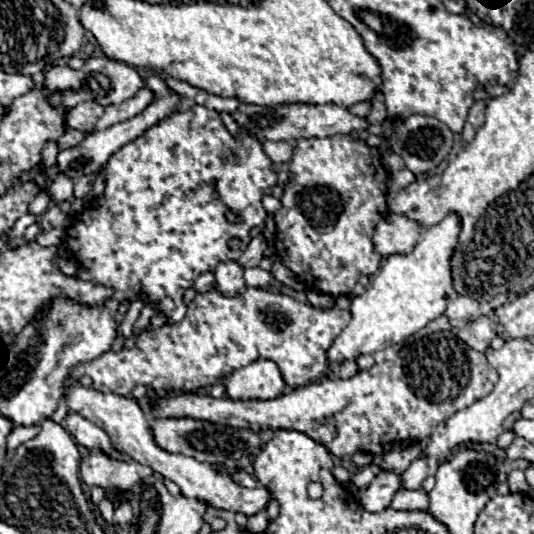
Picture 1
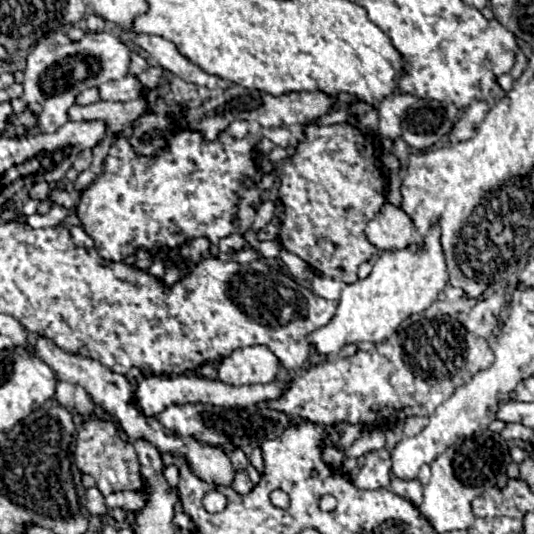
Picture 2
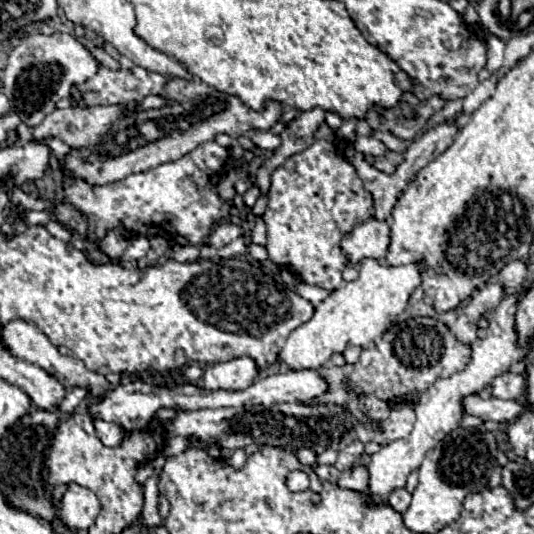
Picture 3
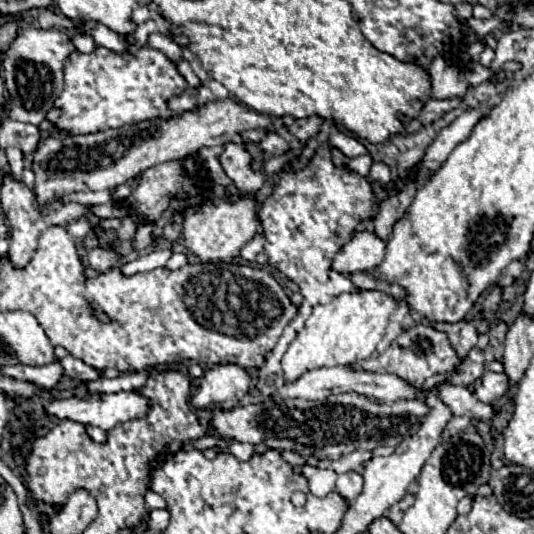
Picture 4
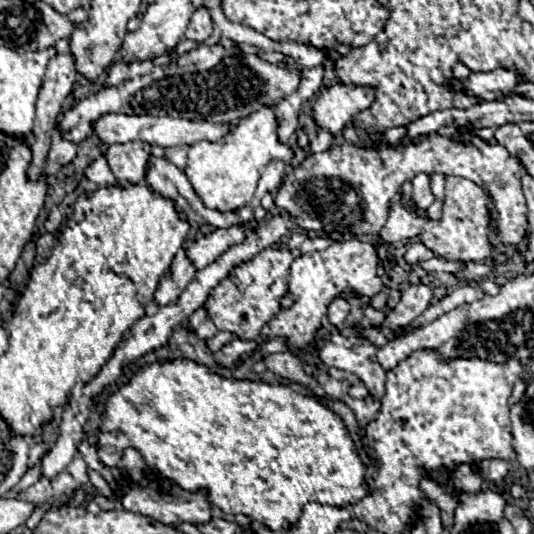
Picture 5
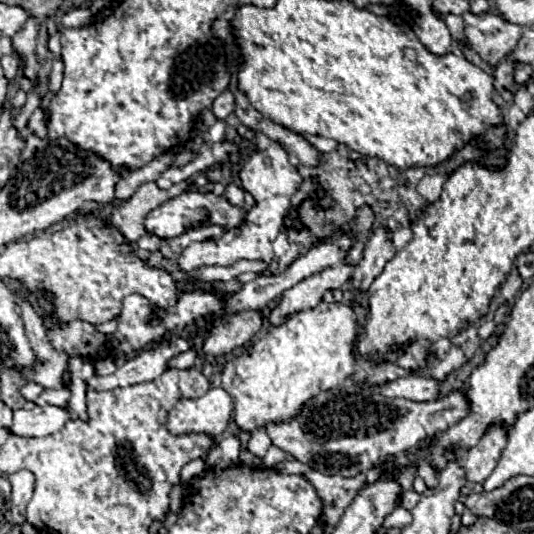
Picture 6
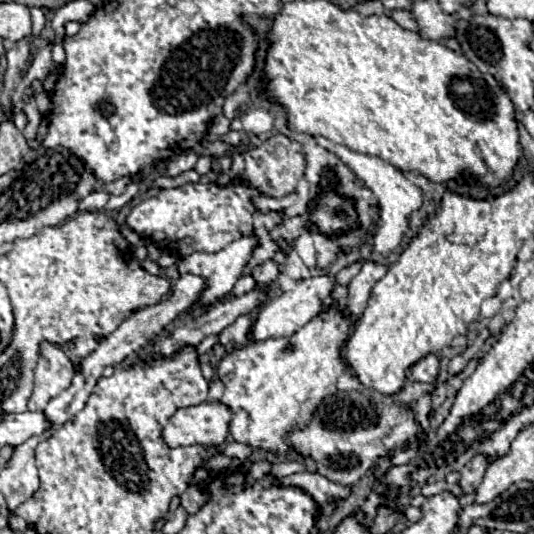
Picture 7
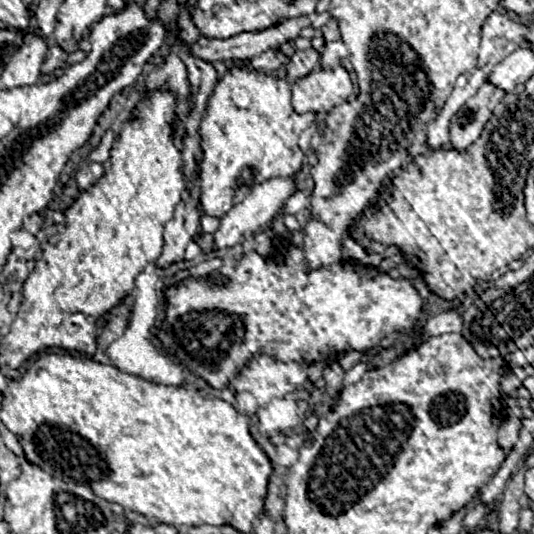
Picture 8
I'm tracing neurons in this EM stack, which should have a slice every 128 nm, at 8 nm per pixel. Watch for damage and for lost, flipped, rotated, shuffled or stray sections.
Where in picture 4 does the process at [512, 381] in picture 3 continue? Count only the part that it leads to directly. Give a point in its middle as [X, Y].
[493, 387]

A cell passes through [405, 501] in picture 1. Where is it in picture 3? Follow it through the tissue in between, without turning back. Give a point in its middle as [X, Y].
[400, 500]

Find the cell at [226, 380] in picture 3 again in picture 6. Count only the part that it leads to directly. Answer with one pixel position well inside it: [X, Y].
[210, 415]

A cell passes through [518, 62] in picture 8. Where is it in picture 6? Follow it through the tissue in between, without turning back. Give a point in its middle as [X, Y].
[41, 422]

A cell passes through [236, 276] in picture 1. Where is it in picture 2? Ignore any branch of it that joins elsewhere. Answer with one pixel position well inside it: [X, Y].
[230, 244]

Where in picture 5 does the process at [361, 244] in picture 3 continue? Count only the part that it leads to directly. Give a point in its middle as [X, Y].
[208, 246]

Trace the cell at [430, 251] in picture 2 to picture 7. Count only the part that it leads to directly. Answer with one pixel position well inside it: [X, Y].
[273, 389]

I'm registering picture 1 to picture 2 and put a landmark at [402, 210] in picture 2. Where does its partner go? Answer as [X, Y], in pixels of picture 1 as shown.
[402, 229]

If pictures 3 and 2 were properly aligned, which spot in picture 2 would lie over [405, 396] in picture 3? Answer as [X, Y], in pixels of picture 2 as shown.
[419, 399]

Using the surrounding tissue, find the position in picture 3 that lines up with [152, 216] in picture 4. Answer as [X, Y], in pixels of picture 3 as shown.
[152, 216]

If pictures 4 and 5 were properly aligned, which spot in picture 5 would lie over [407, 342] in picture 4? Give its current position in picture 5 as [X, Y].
[147, 173]

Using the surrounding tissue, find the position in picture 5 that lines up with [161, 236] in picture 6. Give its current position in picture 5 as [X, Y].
[399, 266]

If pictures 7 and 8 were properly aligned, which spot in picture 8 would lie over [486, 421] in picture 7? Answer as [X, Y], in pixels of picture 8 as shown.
[33, 137]

